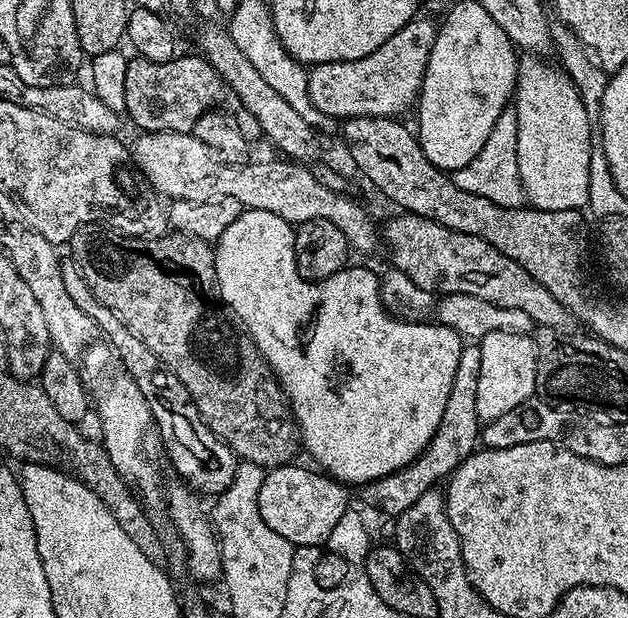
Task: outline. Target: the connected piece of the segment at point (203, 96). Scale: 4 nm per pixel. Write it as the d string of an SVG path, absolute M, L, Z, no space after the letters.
M175 55L168 62L152 62L141 58L128 59L128 79L124 81L125 115L142 132L189 132L193 133L196 122L206 112L215 110L226 113L246 128L242 111L246 108L236 98L236 90L220 78L220 74L205 56Z

